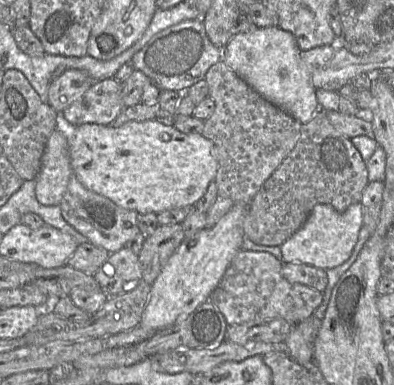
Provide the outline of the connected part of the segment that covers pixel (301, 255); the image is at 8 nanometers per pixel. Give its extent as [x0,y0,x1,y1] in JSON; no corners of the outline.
[280,202,362,270]

